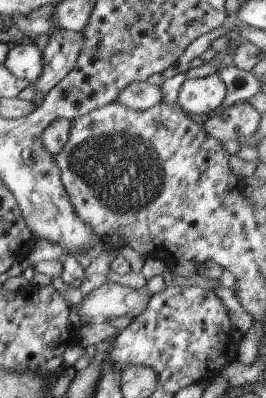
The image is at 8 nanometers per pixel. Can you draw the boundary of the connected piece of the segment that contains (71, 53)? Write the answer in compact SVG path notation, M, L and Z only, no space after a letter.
M57 29L56 32L48 34L47 44L40 51L42 53L42 72L34 82L29 83L35 90L34 99L32 99L35 107L48 90L62 80L69 70L72 70L82 44L84 44L84 38L77 32Z

